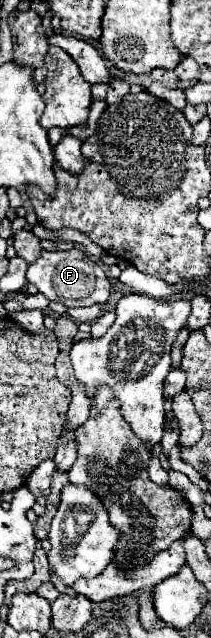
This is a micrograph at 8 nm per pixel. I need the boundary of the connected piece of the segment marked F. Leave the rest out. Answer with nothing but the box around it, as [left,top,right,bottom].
[26,248,108,306]

